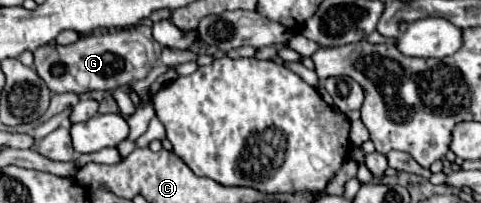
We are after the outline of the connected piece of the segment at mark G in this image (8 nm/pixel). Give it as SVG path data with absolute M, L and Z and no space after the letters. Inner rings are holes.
M138 25L130 29L120 29L116 33L82 35L76 43L66 47L56 43L38 47L34 51L34 67L52 93L72 91L84 95L98 89L112 91L120 85L144 79L150 73L150 69L158 63L160 53L162 47L154 41L150 27Z

